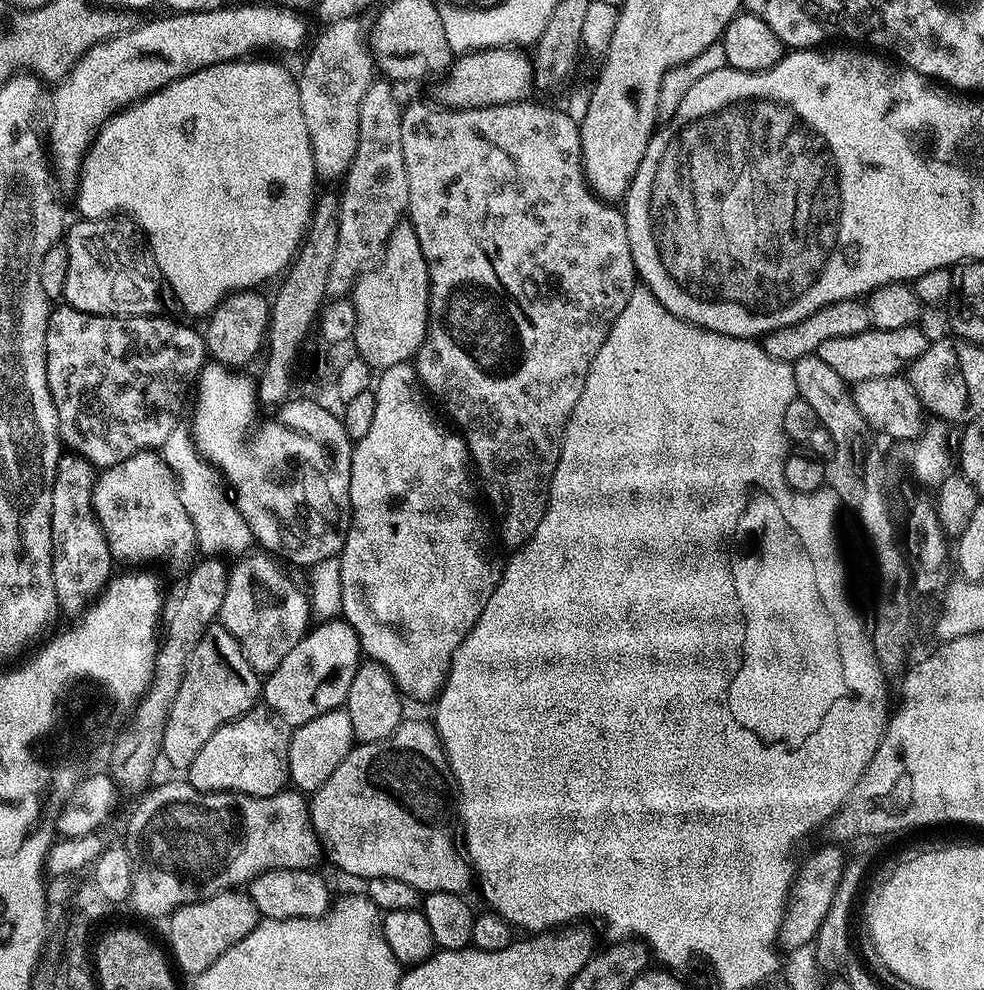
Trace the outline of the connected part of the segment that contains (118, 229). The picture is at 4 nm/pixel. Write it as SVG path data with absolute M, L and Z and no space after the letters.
M105 218L102 220L85 220L77 219L77 224L67 229L66 243L68 245L68 257L70 258L70 266L66 266L66 286L64 287L63 303L67 307L78 310L79 312L89 312L90 314L98 314L99 316L150 316L159 313L160 308L160 288L162 292L162 277L156 259L152 256L152 250L148 247L148 241L144 231L140 229L139 224L131 218Z

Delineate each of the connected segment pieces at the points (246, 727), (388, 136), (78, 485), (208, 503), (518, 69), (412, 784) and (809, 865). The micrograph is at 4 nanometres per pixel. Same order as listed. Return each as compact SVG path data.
M343 618L325 620L309 627L304 637L278 662L273 672L267 673L262 684L260 698L249 712L224 724L214 734L210 734L206 746L198 750L198 758L186 770L186 779L199 792L240 792L244 796L273 796L275 792L285 791L288 779L288 755L290 742L294 734L310 718L318 718L318 714L326 714L330 710L341 707L350 694L350 682L354 682L354 674L362 663L362 653L358 634Z
M373 79L372 85L362 94L362 106L358 106L358 150L343 177L340 192L340 217L338 218L338 248L331 263L328 296L344 298L356 287L356 281L383 257L392 232L405 219L408 211L408 175L402 158L402 126L400 113L402 103L396 97L393 85L387 79Z
M77 454L61 455L56 473L54 474L54 486L50 498L50 530L51 538L51 574L54 575L54 588L57 605L64 611L81 611L88 601L91 601L108 583L113 575L114 557L109 549L108 536L104 532L94 508L94 496L96 494L96 480L98 469L84 456Z
M181 422L176 425L174 430L170 430L170 438L166 438L162 455L166 466L176 475L176 484L180 487L182 506L186 506L186 514L196 531L196 548L199 551L204 551L201 553L205 557L220 556L225 554L224 552L236 552L235 554L247 553L254 544L250 526L246 522L246 518L242 518L242 514L236 509L233 497L226 487L226 481L220 469L200 455L200 451L196 448L196 442L192 439L192 433L187 423Z
M519 47L488 48L483 52L467 52L453 59L452 69L448 72L444 83L443 103L450 108L485 108L499 104L519 104L533 95L532 62L527 55L523 56Z
M405 718L390 738L369 744L357 743L350 754L342 758L342 766L310 796L308 814L326 860L328 856L334 867L341 868L348 876L361 876L364 882L374 878L398 878L422 894L467 893L468 883L473 883L474 876L457 841L456 844L452 841L448 804L436 796L436 788L443 786L444 776L446 780L444 748L429 721L427 724L424 720Z
M828 842L825 848L817 850L813 856L808 856L798 868L798 875L792 882L792 890L788 894L788 902L784 909L784 921L780 924L778 937L785 949L791 950L815 941L818 930L822 926L822 918L826 918L826 910L830 910L830 902L838 890L838 884L842 881L846 852L843 847Z

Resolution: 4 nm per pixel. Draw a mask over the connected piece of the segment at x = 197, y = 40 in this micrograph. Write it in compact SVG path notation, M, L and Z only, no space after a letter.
M240 4L237 8L225 6L212 8L209 12L164 14L161 20L152 20L141 28L140 25L133 27L132 31L125 32L123 36L92 48L72 68L71 77L57 87L61 88L56 92L56 118L52 122L52 152L55 157L58 156L57 167L60 166L64 172L79 173L85 152L111 116L135 104L137 100L143 100L151 92L165 88L178 78L215 64L230 64L234 60L263 53L260 52L263 48L269 48L272 52L296 52L300 47L303 49L304 39L308 36L305 17L299 11L276 4Z

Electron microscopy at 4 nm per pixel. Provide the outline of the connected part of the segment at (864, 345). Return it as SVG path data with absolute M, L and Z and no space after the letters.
M920 326L898 330L872 328L850 338L830 338L830 342L822 342L822 346L818 346L816 355L831 366L845 382L858 385L863 380L901 375L909 364L914 363L928 349L929 343L930 336Z

